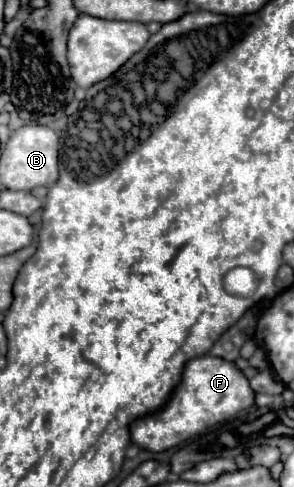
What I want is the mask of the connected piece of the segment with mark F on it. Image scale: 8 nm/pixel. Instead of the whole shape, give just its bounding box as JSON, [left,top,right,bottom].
[132,355,254,453]

